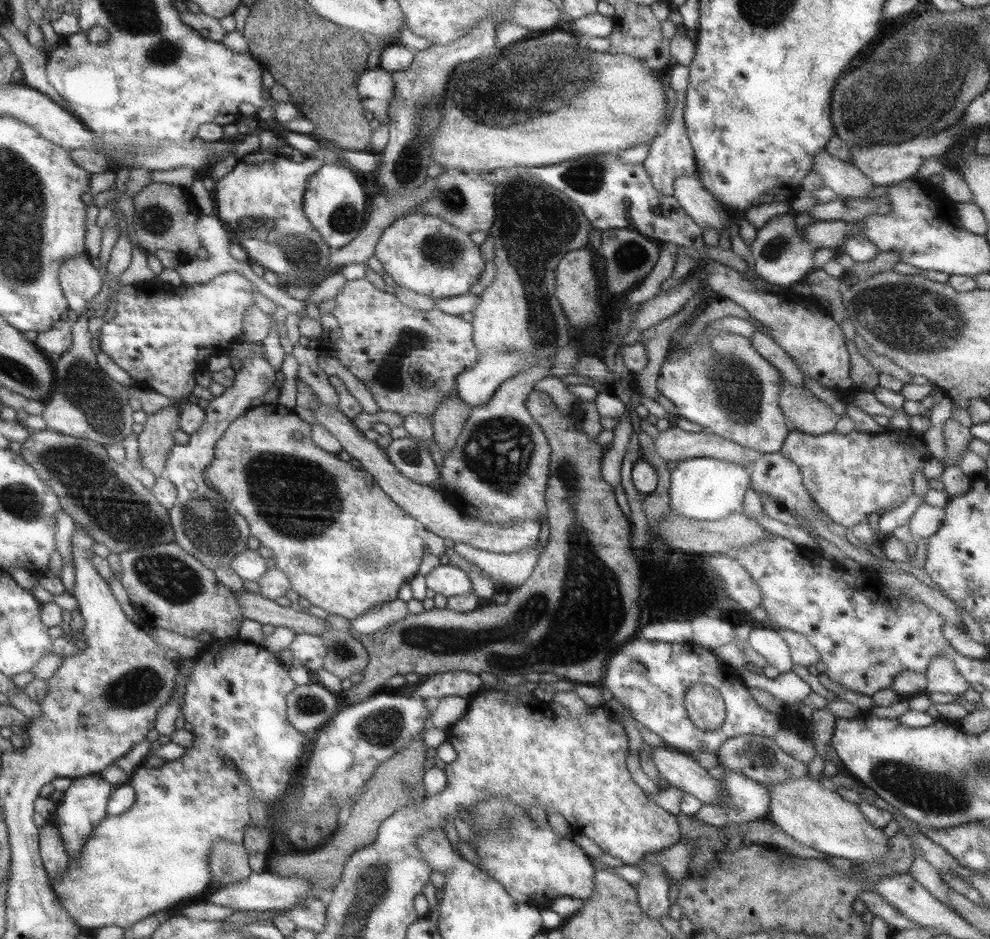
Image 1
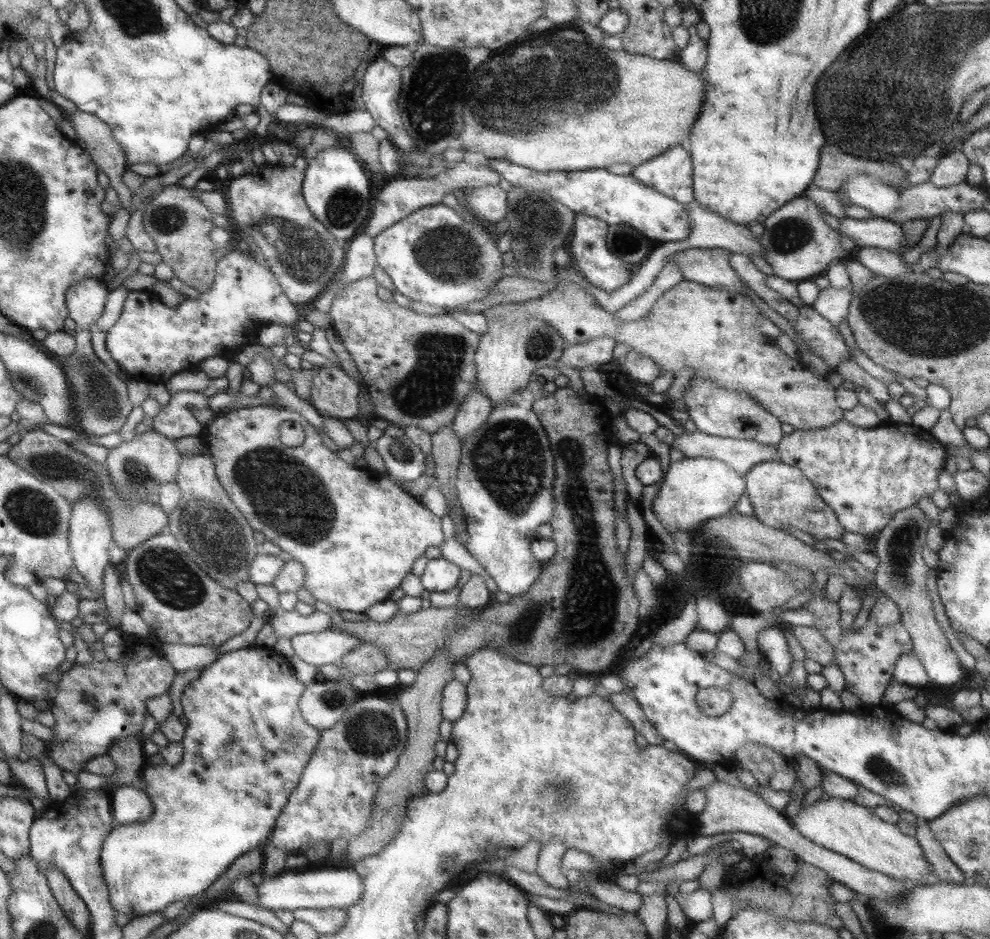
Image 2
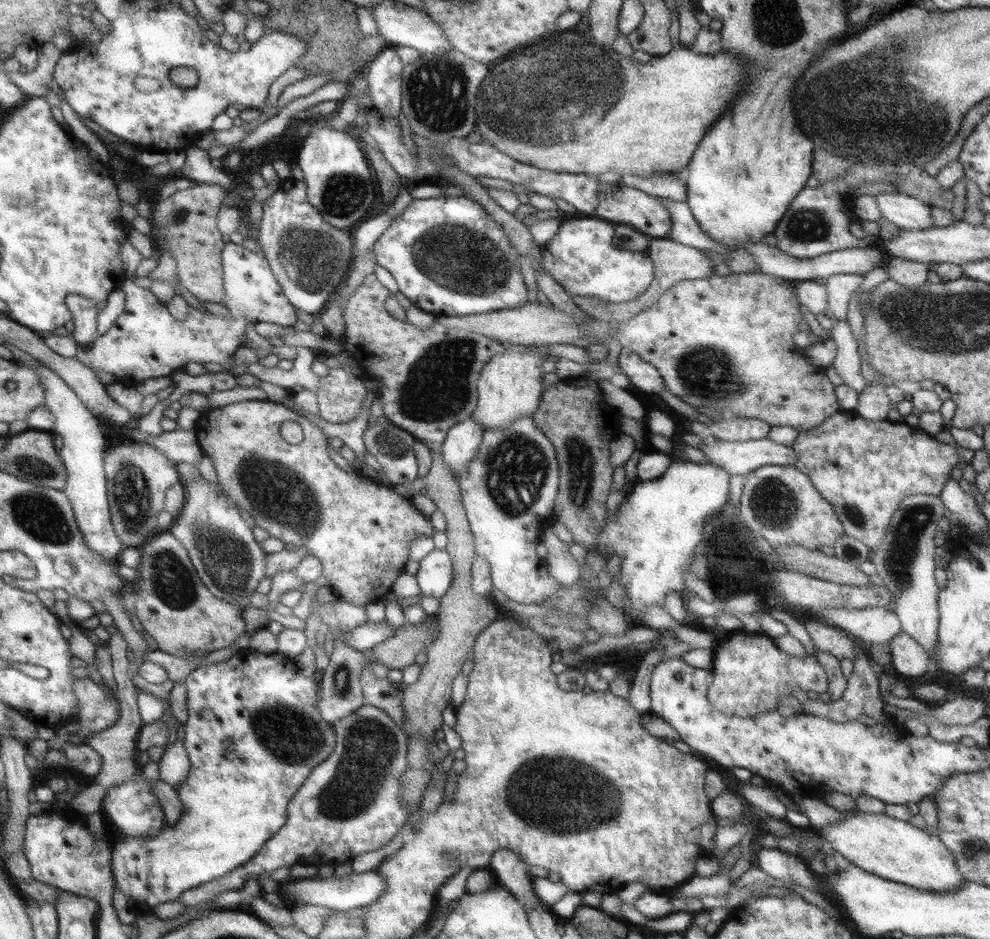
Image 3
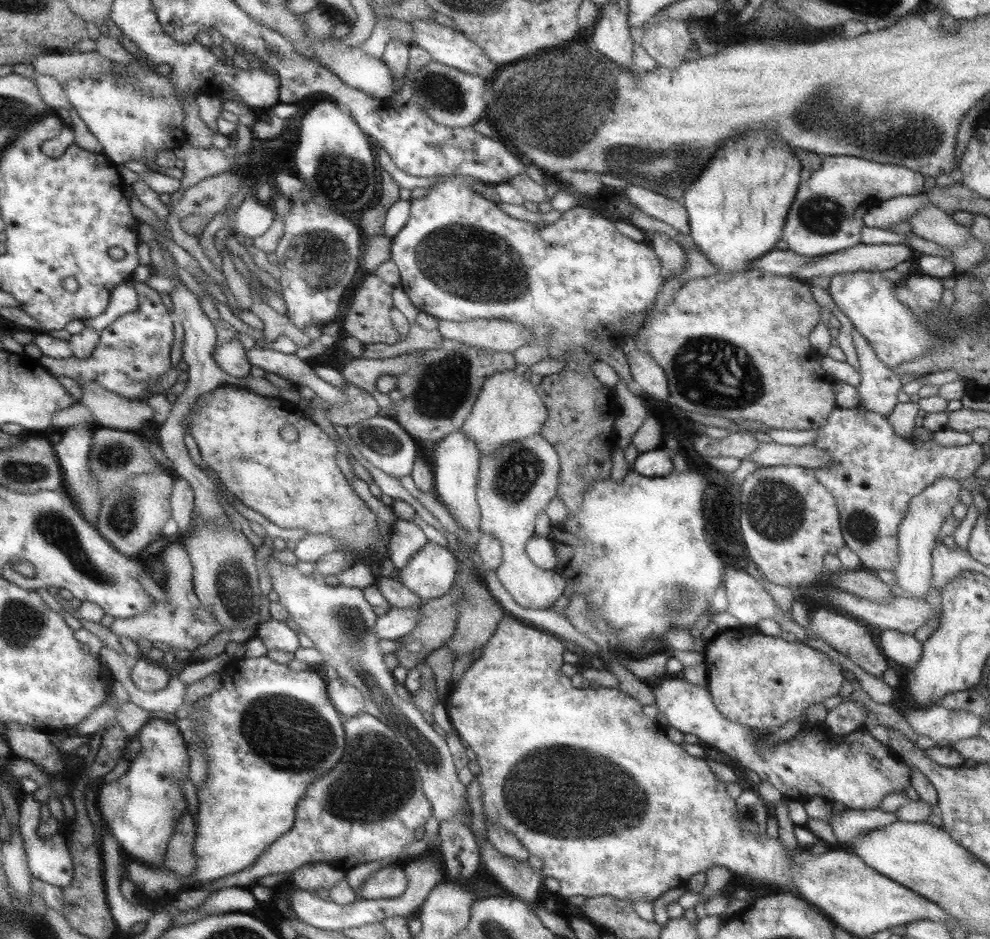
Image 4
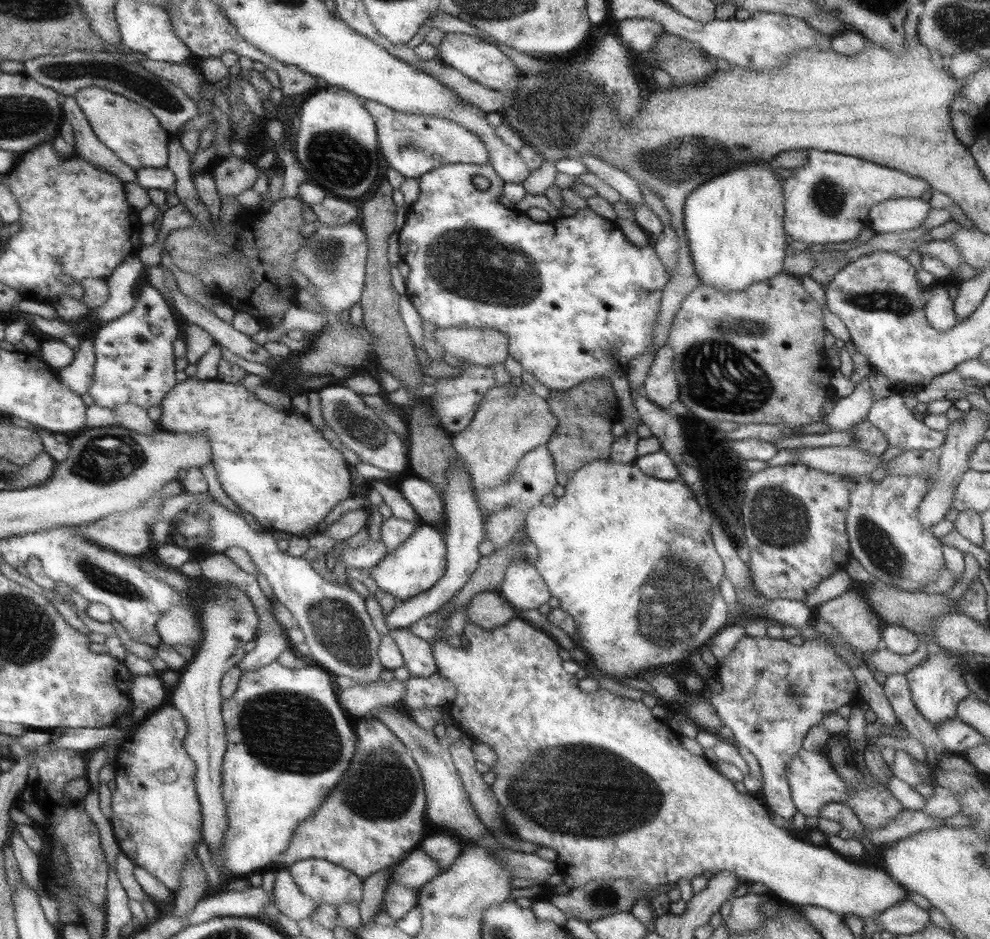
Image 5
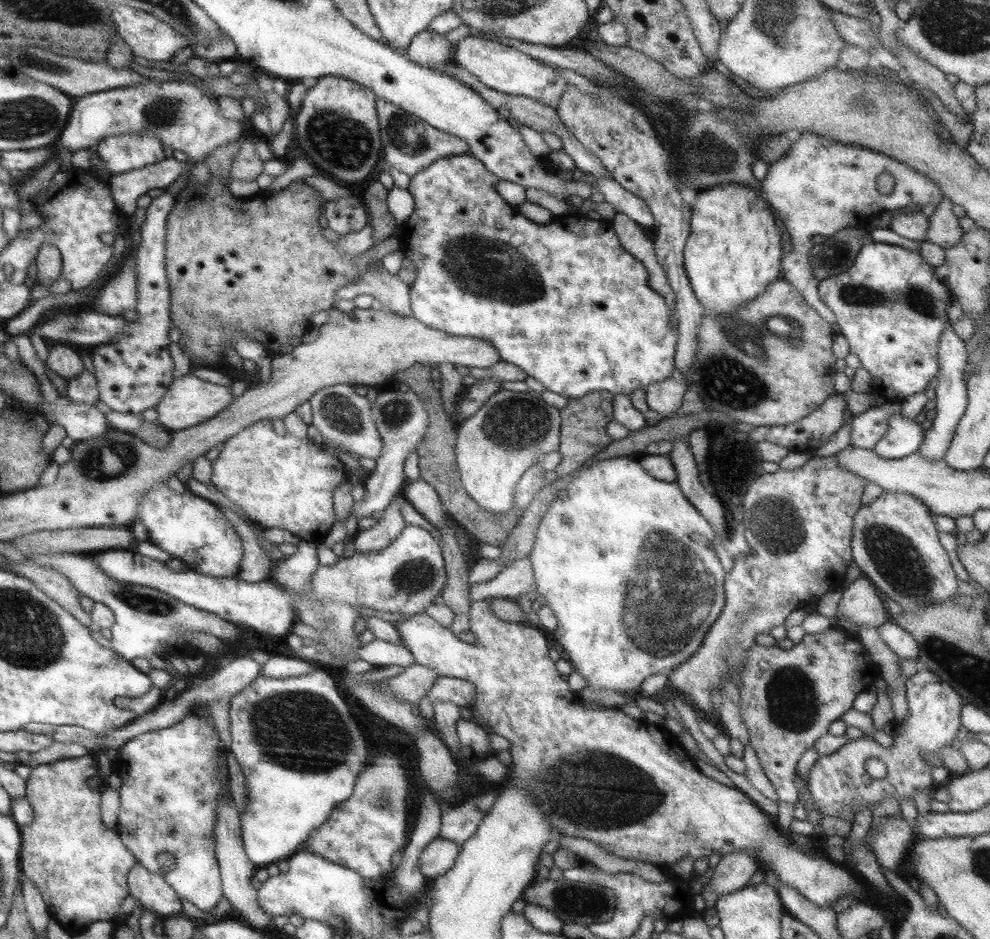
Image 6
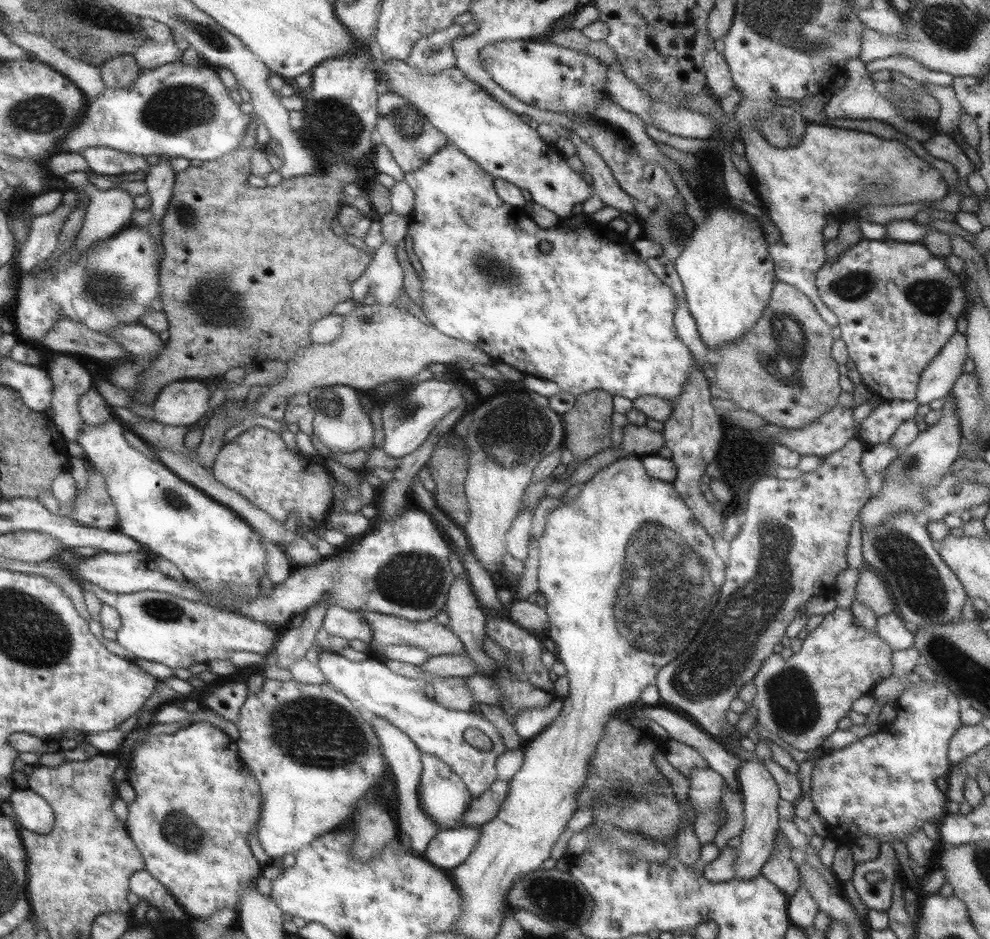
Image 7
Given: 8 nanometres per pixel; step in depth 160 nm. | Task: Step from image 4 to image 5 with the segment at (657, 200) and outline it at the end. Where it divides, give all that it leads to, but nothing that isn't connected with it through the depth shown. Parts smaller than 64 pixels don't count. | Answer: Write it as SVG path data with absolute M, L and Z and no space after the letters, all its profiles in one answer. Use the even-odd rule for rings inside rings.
M581 153L580 161L586 172L602 179L607 186L619 193L622 200L644 206L638 184L628 174L591 153Z

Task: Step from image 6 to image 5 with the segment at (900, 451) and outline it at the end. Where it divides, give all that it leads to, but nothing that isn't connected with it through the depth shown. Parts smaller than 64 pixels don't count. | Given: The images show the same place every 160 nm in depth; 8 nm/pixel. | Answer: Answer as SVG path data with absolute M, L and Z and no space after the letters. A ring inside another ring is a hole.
M895 392L875 398L866 419L885 436L889 446L899 447L901 451L938 450L944 433L927 428L913 413L905 406L904 397Z

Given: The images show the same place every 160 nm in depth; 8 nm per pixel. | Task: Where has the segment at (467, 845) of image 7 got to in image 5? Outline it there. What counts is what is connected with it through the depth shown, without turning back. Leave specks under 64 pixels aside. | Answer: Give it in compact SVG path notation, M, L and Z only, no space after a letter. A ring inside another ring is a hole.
M418 846L396 866L391 867L391 878L389 880L396 880L396 883L400 885L417 890L435 878L438 872L440 872L440 868L436 860L426 855L424 850Z

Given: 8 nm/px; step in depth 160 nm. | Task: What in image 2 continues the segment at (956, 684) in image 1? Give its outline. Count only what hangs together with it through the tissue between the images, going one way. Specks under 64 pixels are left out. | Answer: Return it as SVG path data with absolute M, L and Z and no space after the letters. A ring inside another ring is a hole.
M917 504L902 509L895 512L890 522L873 537L871 552L879 560L874 571L875 587L880 592L880 596L893 601L900 610L900 623L911 639L912 653L924 666L930 683L951 686L961 681L966 672L937 624L932 609L933 604L927 594L925 582L930 570L923 561L921 550L926 546L925 533L931 521L921 512Z

